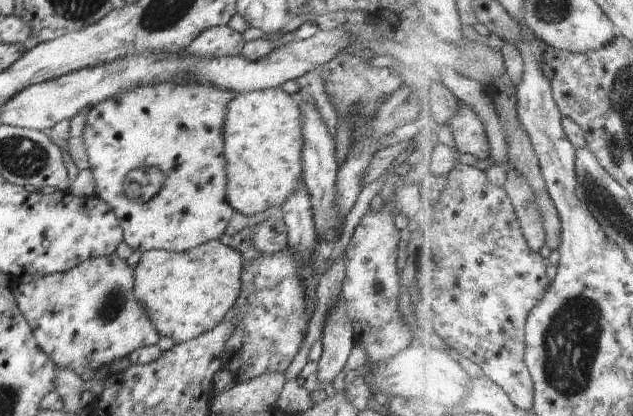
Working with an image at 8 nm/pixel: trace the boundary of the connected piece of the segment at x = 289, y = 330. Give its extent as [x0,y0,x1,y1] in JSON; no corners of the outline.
[221,247,311,383]

